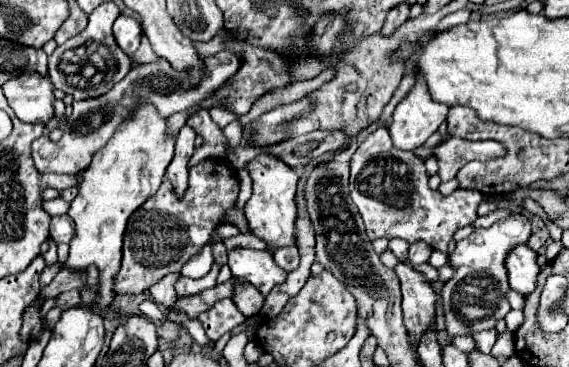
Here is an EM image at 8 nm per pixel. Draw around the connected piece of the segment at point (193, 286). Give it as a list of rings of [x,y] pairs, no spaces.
[[[215,264],[211,268],[211,272],[207,276],[203,276],[203,278],[199,278],[199,280],[179,276],[179,280],[175,282],[175,292],[177,292],[177,296],[195,296],[195,294],[199,294],[199,292],[203,292],[207,288],[213,288],[217,284],[215,282],[217,274],[219,274],[219,266]]]

